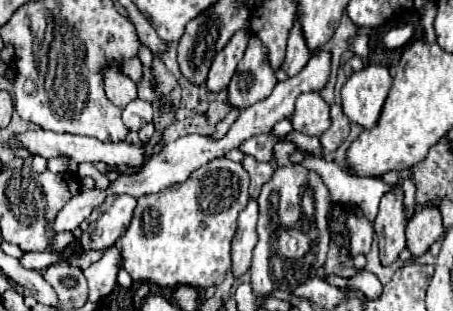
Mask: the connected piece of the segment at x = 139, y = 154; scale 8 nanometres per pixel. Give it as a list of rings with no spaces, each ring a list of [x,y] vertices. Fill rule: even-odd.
[[[28,130],[24,134],[16,136],[18,142],[44,158],[54,158],[54,156],[66,156],[76,162],[106,162],[106,164],[124,164],[128,168],[142,166],[146,162],[146,146],[144,144],[132,144],[132,142],[100,142],[98,138],[90,136],[74,136],[74,134],[58,134],[50,130]]]

